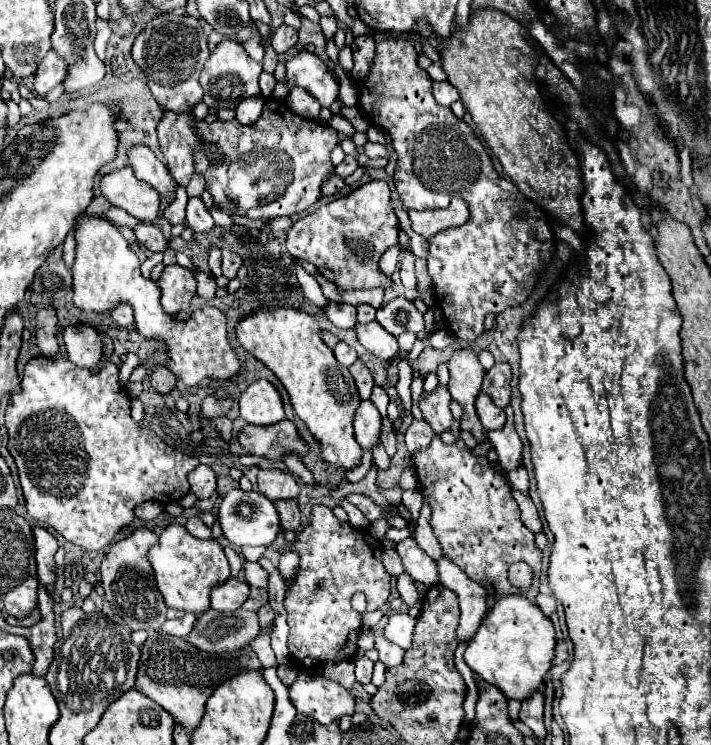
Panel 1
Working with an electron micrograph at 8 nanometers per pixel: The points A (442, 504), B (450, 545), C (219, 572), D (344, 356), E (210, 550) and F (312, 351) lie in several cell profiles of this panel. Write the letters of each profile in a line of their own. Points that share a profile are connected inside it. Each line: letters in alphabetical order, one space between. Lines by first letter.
A B
C E
D
F

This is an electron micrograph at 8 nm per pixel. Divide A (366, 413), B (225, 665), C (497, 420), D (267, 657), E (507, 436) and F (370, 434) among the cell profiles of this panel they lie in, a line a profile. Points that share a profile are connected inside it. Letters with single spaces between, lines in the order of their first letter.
A F
B
C
D
E

